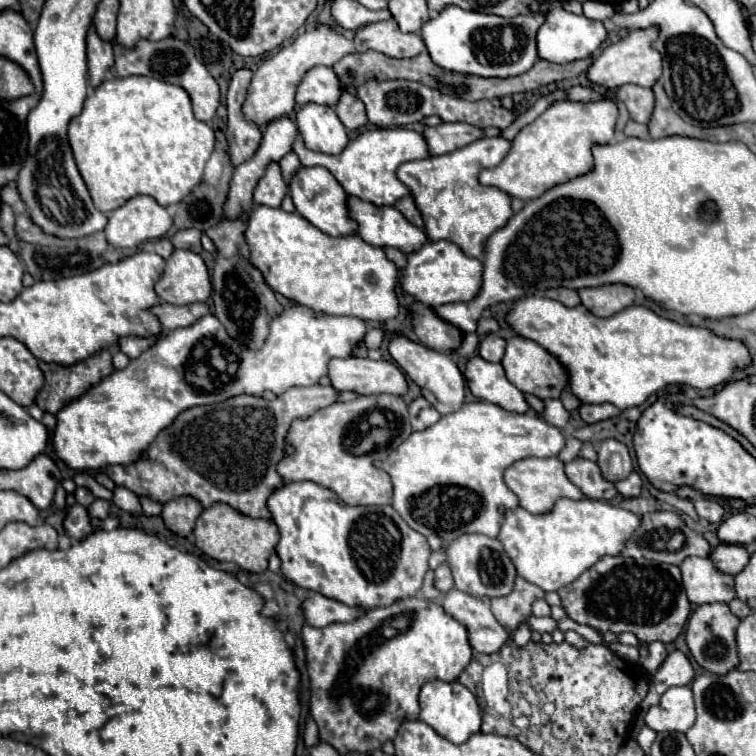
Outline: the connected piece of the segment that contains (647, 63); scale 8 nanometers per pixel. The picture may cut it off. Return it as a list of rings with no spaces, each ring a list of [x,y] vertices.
[[[647,28],[647,30],[633,30],[625,38],[621,38],[617,44],[607,46],[591,64],[587,70],[587,80],[591,84],[603,86],[603,88],[619,88],[623,84],[637,84],[637,86],[651,86],[661,78],[661,56],[651,48],[651,42],[655,40],[657,30]]]

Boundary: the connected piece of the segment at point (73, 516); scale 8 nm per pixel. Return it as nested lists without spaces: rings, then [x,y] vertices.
[[[75,504],[63,520],[63,530],[71,540],[83,540],[93,530],[93,526],[89,522],[87,508]]]

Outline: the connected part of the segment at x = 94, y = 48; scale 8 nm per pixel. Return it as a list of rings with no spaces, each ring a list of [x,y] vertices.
[[[93,26],[87,32],[87,60],[89,60],[91,84],[99,86],[105,80],[107,68],[111,68],[113,64],[113,48],[111,48],[111,42],[105,42],[99,38]]]

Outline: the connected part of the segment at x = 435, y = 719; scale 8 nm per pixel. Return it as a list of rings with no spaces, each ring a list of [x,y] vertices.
[[[441,680],[427,682],[419,694],[419,706],[421,706],[419,720],[429,724],[439,736],[447,738],[453,744],[463,744],[471,734],[479,732],[481,708],[477,704],[477,698],[461,682],[441,682]]]

